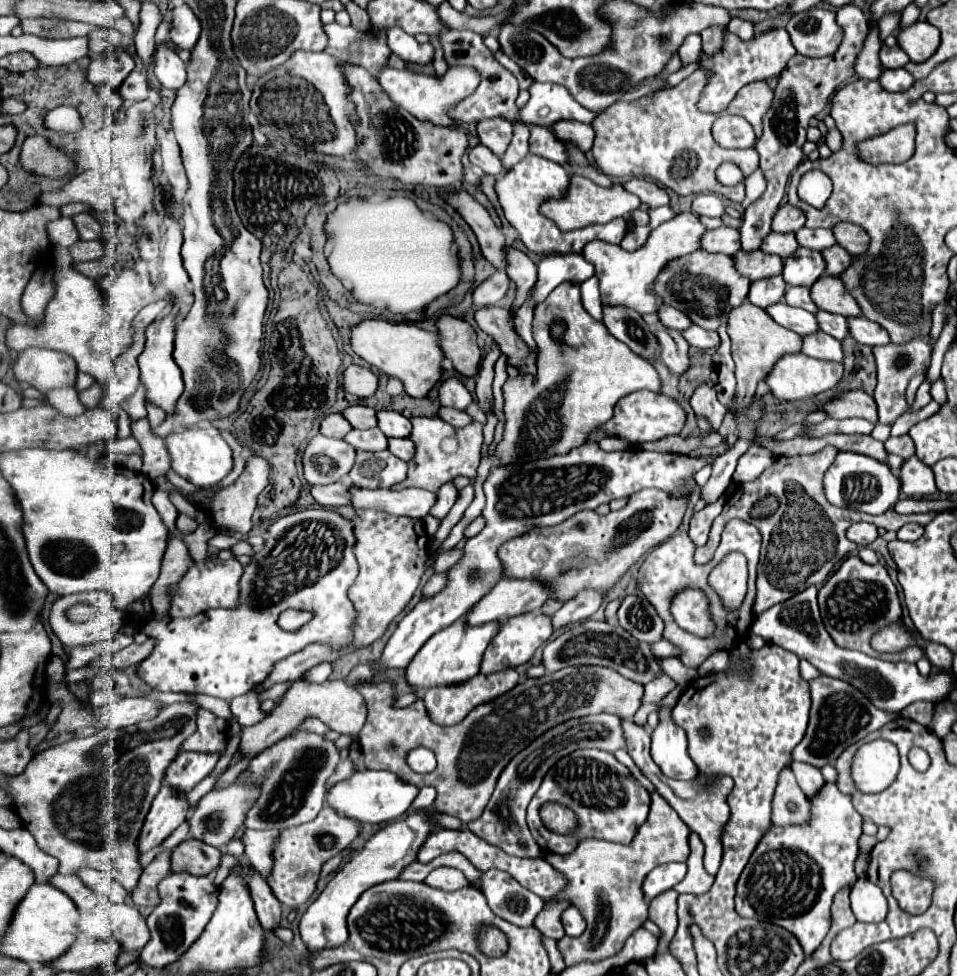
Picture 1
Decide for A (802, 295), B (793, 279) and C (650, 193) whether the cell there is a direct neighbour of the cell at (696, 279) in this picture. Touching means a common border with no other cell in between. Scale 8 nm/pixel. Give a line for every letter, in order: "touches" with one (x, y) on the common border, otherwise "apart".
A: apart
B: apart
C: apart

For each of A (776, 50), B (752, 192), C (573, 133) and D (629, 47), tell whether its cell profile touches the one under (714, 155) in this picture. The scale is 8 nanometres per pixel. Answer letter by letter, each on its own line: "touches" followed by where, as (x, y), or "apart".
A: touches (701, 92)
B: touches (744, 192)
C: touches (595, 135)
D: touches (610, 105)

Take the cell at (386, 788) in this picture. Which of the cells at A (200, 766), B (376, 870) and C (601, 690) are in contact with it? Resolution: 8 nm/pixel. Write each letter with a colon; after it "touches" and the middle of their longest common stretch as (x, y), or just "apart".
A: apart
B: touches (397, 818)
C: touches (393, 773)

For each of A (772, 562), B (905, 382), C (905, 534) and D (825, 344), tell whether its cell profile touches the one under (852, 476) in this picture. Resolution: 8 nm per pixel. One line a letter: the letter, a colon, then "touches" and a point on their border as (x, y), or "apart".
A: touches (852, 509)
B: apart
C: apart
D: apart

